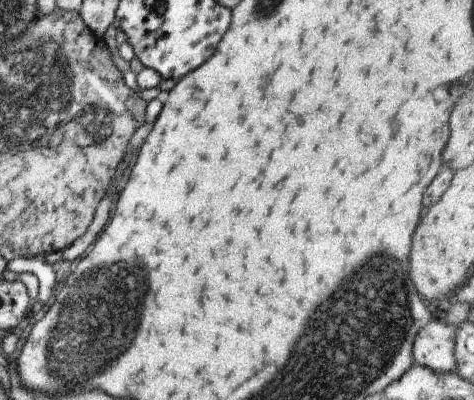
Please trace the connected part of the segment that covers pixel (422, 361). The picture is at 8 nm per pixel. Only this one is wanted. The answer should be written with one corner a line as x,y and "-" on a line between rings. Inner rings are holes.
437,316
431,317
415,334
411,346
412,362
437,373
452,371
456,327

